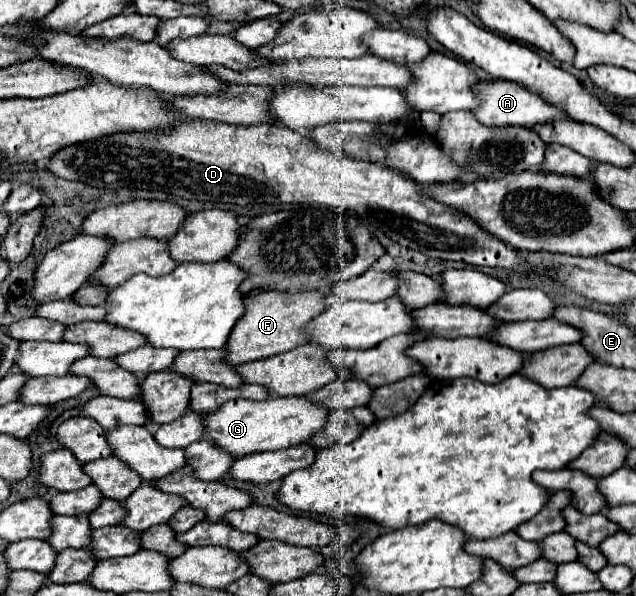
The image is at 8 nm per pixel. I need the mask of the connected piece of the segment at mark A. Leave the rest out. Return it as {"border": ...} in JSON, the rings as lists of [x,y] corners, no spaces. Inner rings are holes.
{"border":[[[497,79],[497,81],[479,85],[475,91],[479,93],[481,107],[475,109],[473,113],[479,123],[489,125],[489,127],[505,127],[505,125],[535,127],[541,123],[553,123],[557,119],[567,119],[567,115],[561,109],[551,107],[551,103],[541,99],[541,95],[535,95],[535,91],[529,91],[529,87],[523,87],[523,83],[509,83],[509,81]]]}

